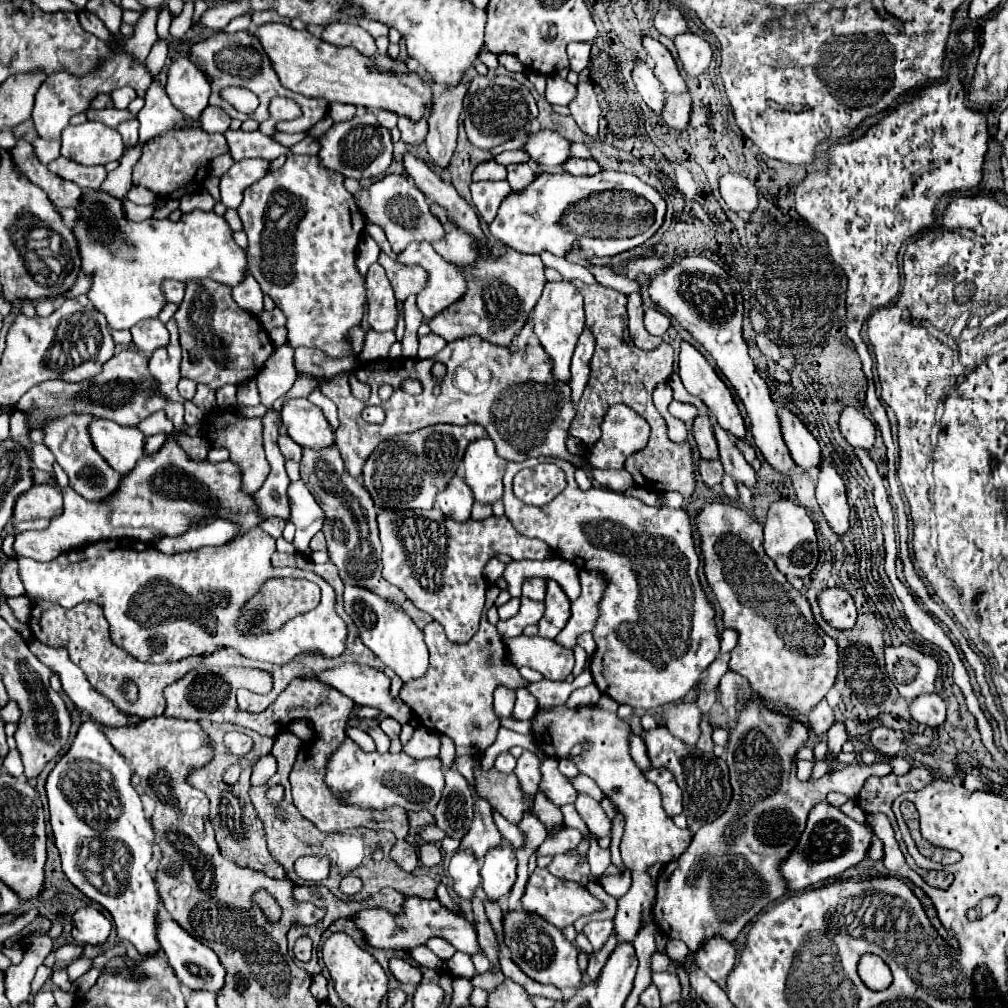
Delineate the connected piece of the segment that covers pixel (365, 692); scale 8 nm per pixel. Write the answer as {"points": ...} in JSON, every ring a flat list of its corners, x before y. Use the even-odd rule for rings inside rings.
{"points":[[347,662,347,664,341,664,337,668,331,668,331,670,321,670,317,674,311,676,313,680,319,680,327,686,333,686,335,690,339,690,341,694,349,696,357,706,371,706,371,708,377,708,381,712,385,712,387,716,395,718,397,722,405,724,413,718,409,706,405,706,405,702,401,702,401,698,395,698,391,696,389,692,389,678,381,672,381,670,375,670,371,666,361,666,361,664,353,664,353,662]]}

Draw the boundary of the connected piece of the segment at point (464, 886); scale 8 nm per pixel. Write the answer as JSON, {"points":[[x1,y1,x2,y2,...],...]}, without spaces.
{"points":[[459,850,451,856,447,872,453,878,455,892,465,900,469,900,473,896,475,888,481,884,479,860,467,850]]}

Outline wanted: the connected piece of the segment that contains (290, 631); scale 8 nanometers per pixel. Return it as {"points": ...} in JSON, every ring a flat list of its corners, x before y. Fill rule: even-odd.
{"points":[[261,528,249,530,245,536,211,548,199,548,185,554,161,554,153,544,139,540,123,539,89,543,85,548,65,552,51,562,35,562,31,558,19,558,19,576,31,598,45,598,63,608,73,608,79,602,93,600,101,604,105,618,111,626,111,638,117,646,133,654,141,662,177,662,187,656,209,656,219,648,233,648,245,658,273,664,287,664,297,654,317,650,325,656,337,658,345,650,347,626,335,614,335,590,317,574,299,568,273,568,271,554,275,552,275,538],[269,578,304,578,315,582,321,588,321,602,317,608,291,618,277,630,245,634,239,632,237,622,243,614,243,606,261,590]]}

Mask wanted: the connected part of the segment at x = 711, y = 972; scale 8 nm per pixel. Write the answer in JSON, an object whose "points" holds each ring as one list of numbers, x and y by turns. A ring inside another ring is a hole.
{"points":[[721,936,711,938,709,942,705,942,695,958,685,958,687,968,691,968,693,964,701,966,711,980,723,982,735,966,735,946]]}

